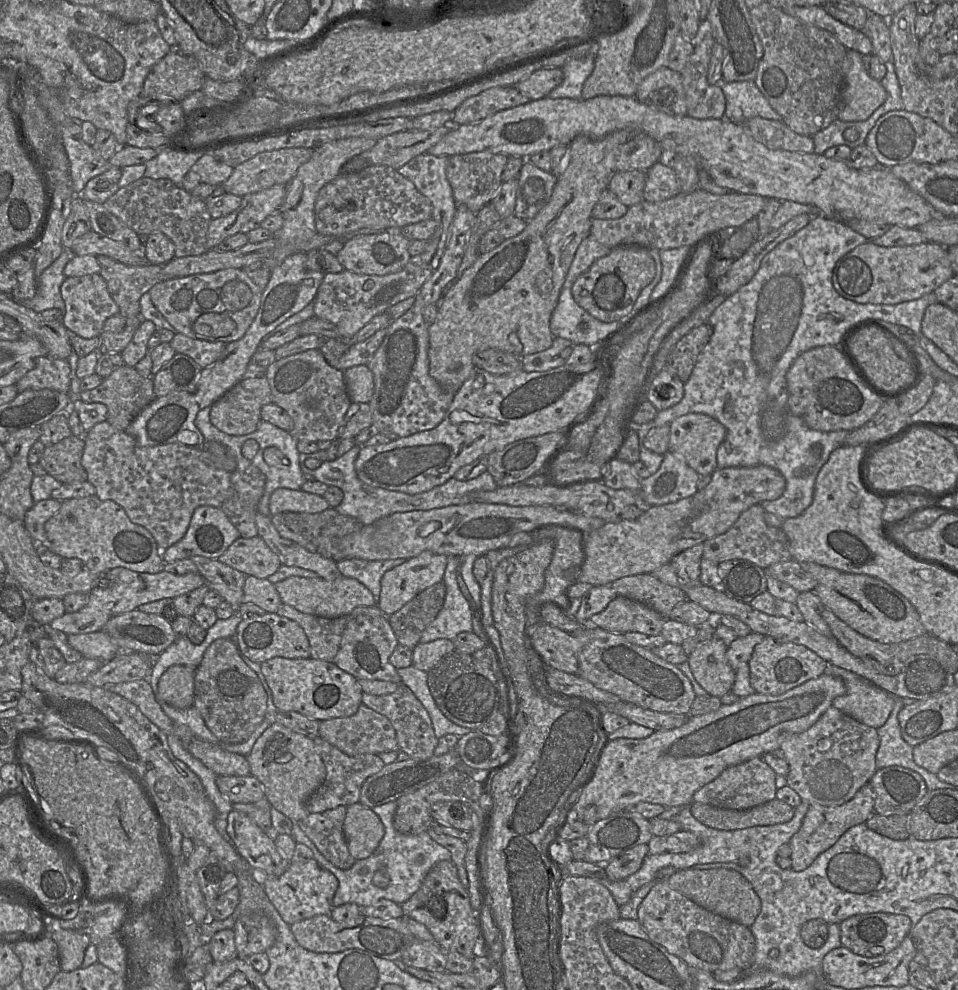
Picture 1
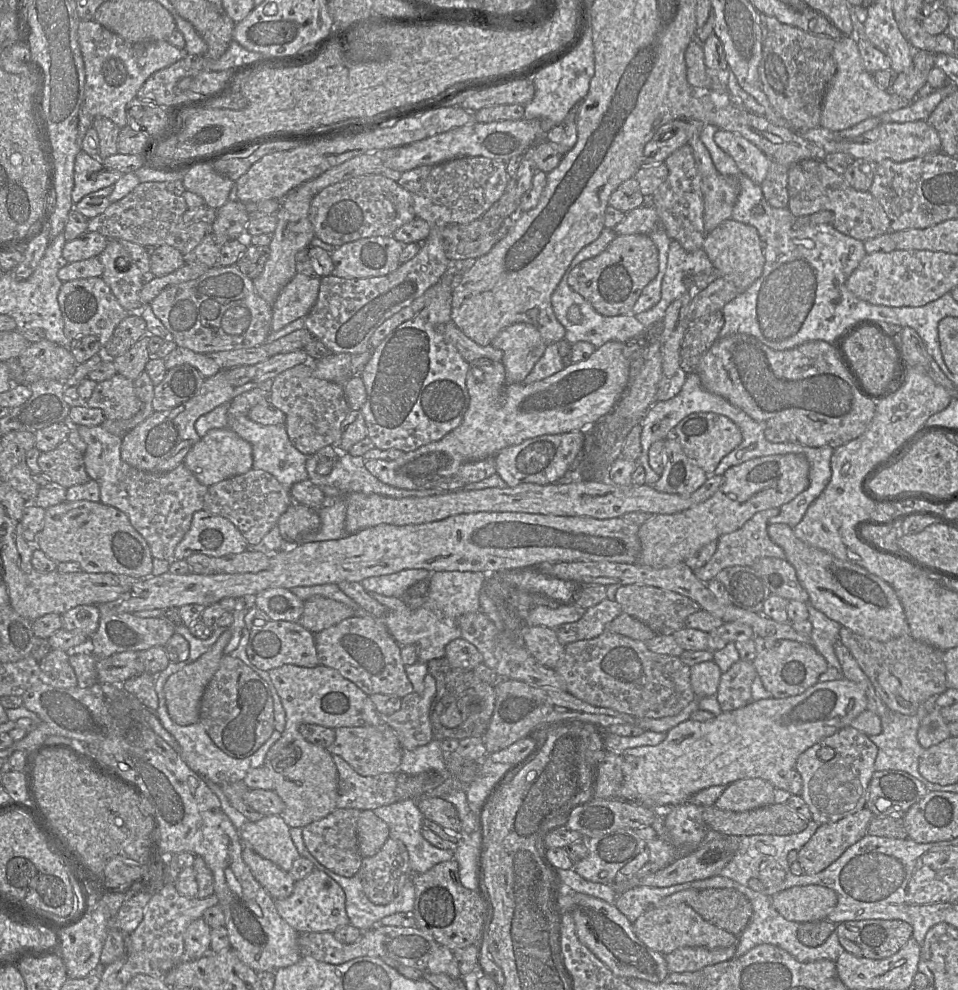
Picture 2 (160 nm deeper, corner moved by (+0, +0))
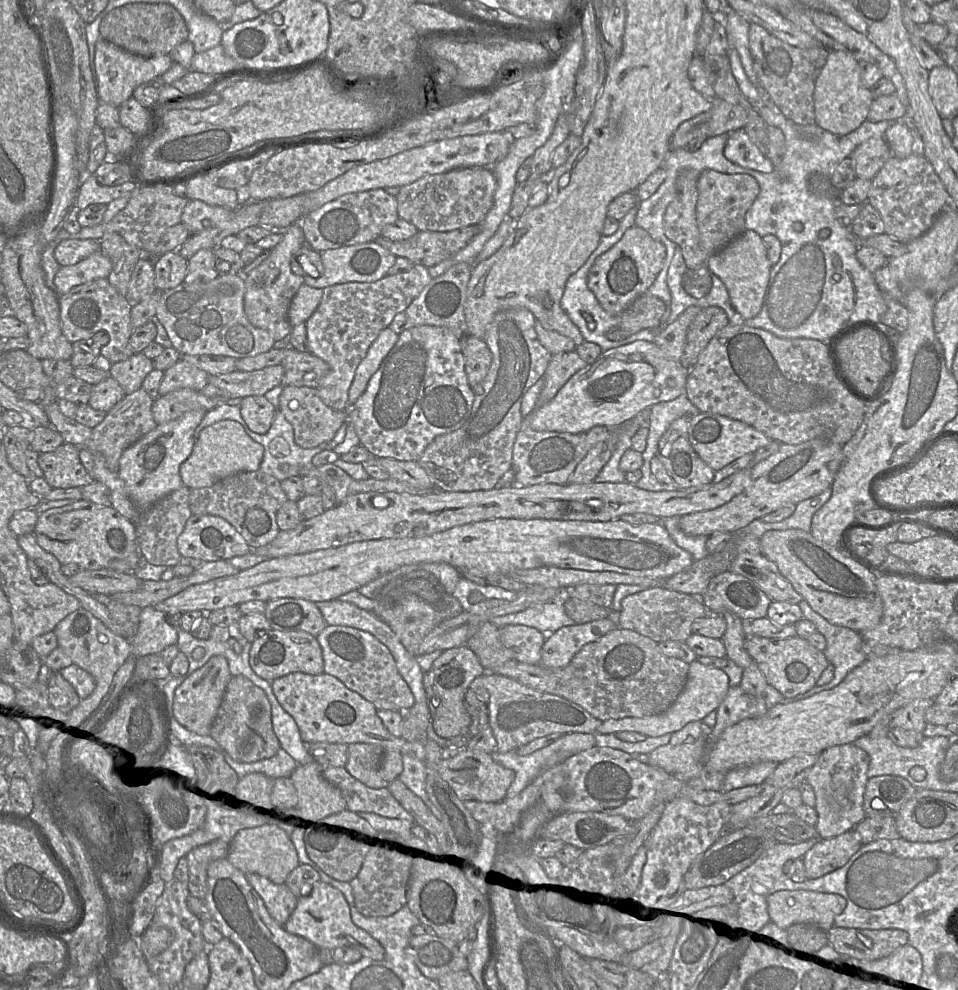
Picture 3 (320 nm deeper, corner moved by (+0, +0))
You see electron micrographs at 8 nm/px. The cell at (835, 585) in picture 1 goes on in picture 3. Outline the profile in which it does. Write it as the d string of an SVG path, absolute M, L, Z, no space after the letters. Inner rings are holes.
M800 529L769 530L760 537L761 554L774 562L809 606L832 625L857 632L875 628L883 616L876 578L868 568Z

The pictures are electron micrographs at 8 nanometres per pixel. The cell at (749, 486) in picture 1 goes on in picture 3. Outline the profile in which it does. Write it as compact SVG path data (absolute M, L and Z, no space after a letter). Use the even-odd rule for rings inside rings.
M813 439L798 445L782 443L777 453L758 462L751 469L751 484L726 504L679 517L679 527L687 535L710 536L715 532L743 532L753 520L787 504L797 504L831 487L843 462L844 445Z

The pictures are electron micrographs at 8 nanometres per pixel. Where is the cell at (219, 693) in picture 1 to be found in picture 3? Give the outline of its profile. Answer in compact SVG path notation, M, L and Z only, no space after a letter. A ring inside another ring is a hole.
M242 675L232 676L228 682L210 736L239 762L270 758L281 748L272 726L271 705L266 693Z

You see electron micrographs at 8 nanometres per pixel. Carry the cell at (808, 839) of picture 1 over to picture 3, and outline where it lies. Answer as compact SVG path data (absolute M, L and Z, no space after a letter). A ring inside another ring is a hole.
M856 829L814 844L802 857L807 877L816 879L843 867L862 847Z

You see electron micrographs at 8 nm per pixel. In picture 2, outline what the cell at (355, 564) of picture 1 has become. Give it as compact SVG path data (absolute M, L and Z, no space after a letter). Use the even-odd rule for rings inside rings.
M406 569L396 573L365 578L361 585L367 592L375 592L387 597L403 596L411 587L426 581L431 572L425 569Z

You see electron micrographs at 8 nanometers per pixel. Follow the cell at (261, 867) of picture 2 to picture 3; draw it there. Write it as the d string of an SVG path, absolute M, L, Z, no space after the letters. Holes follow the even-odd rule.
M247 874L246 879L263 900L272 919L284 927L296 907L298 898L286 884L274 884L258 874Z

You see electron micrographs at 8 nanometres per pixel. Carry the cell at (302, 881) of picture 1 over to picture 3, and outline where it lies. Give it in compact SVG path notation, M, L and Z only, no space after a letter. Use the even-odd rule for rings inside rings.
M317 881L309 895L298 898L284 929L307 939L317 949L333 951L339 947L350 947L356 949L362 957L375 961L382 960L385 955L384 948L377 940L353 924L349 906L342 893L323 881Z

